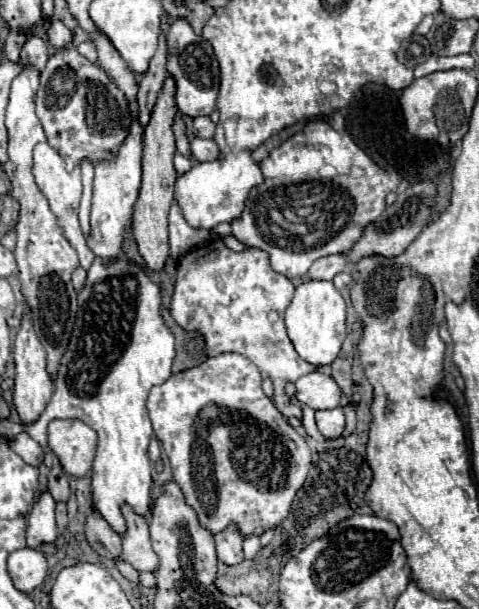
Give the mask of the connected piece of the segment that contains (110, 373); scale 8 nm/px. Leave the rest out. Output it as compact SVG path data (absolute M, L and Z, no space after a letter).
M95 258L93 266L87 272L87 282L79 292L79 310L73 334L69 338L69 346L61 358L61 366L55 376L55 392L41 414L41 418L29 426L25 432L37 440L45 450L44 464L51 469L54 454L47 441L47 427L55 418L79 418L87 426L91 426L97 436L97 456L93 464L91 476L91 496L93 510L119 534L125 534L125 516L121 516L121 504L129 504L133 512L139 516L147 516L151 512L151 486L153 486L153 468L147 456L147 446L153 436L151 420L147 414L147 396L153 386L163 384L171 376L171 364L175 358L175 340L171 330L163 324L159 314L161 310L161 290L153 284L147 274L133 262L117 260L111 266L105 266L99 258Z

